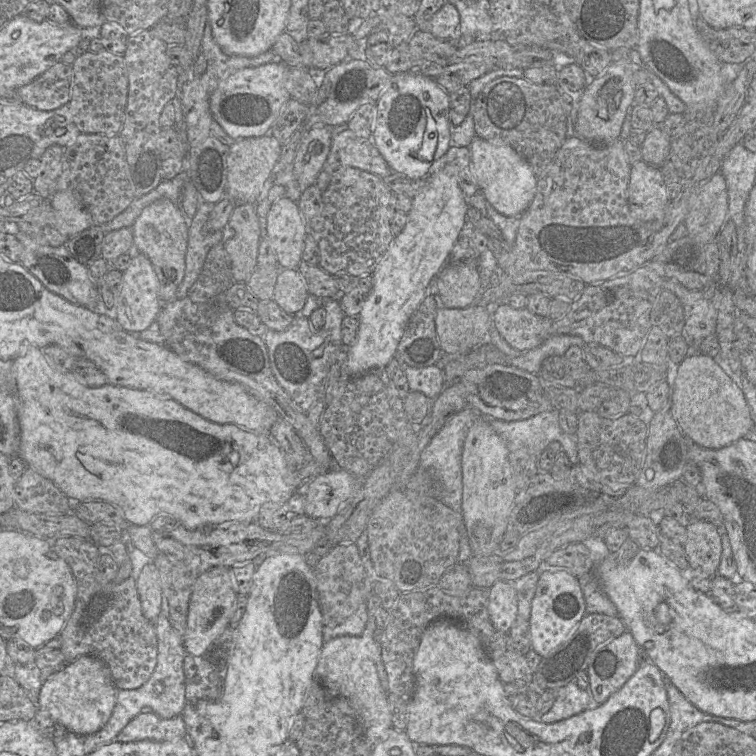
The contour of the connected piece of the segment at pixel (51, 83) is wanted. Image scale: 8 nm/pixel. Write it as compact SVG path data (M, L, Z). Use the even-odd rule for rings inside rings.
M60 61L16 92L25 105L52 111L70 102L72 89L72 65Z

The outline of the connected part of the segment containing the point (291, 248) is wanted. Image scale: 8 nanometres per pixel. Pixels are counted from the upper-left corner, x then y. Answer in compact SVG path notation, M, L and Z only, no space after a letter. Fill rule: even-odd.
M280 197L271 204L267 215L267 239L282 269L297 269L302 262L308 233L296 202Z

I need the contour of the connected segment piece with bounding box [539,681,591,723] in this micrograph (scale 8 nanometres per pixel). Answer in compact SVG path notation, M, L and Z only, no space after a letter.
M572 681L565 686L562 686L554 690L546 691L555 691L555 702L552 708L545 714L543 714L539 719L544 723L555 723L564 719L567 719L571 716L579 714L589 708L589 703L591 700L591 694L588 689L580 688L576 681Z

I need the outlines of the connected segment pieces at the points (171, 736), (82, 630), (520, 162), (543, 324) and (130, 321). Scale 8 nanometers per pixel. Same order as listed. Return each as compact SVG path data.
M142 711L122 729L116 742L167 742L179 739L188 739L186 725L181 716L162 718L153 712Z
M68 536L50 542L70 566L77 584L74 610L58 635L66 663L82 655L96 656L108 666L117 689L139 688L155 669L158 642L153 623L142 612L136 579L101 584L96 578L101 549L93 541Z
M475 137L470 146L472 173L486 201L505 216L520 217L532 202L537 178L529 164L512 147Z
M499 305L492 315L494 328L515 350L529 351L541 345L549 335L552 320L540 317L526 307L515 309Z
M137 252L128 268L123 271L122 286L116 303L116 321L129 333L143 331L157 319L162 307L159 282L153 265L146 255Z

